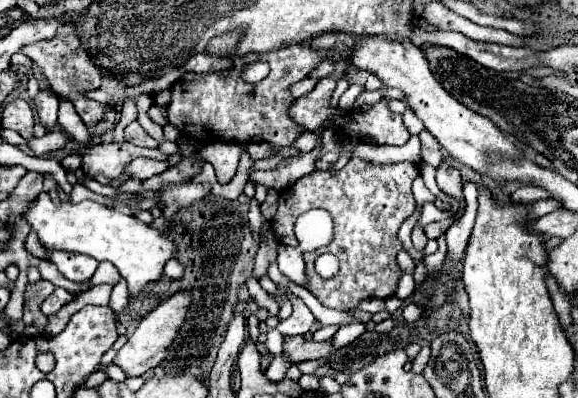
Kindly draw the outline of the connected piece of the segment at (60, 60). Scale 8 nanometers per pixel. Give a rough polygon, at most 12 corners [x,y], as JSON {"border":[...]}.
{"border":[[75,31],[21,49],[87,127],[107,103],[85,97],[101,71]]}

